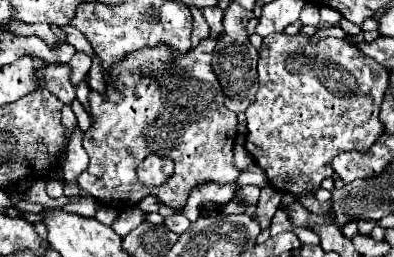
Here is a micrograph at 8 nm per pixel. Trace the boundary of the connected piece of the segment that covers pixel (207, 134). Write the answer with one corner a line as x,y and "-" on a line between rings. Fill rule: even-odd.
203,38
195,48
177,52
167,44
145,46
137,52
117,60
109,70
109,84
105,92
89,92
91,128
83,136
83,148
89,154
89,166
77,178
77,184
87,190
97,202
113,206
135,206
145,196
155,194
167,206
183,208
191,188
199,182
213,180
219,184
231,184
237,180
239,170
233,164
233,142
237,136
237,114
225,108
223,92
217,76
211,70
211,52
215,38
-
149,154
169,156
175,162
175,172
161,186
145,186
137,178
137,166

